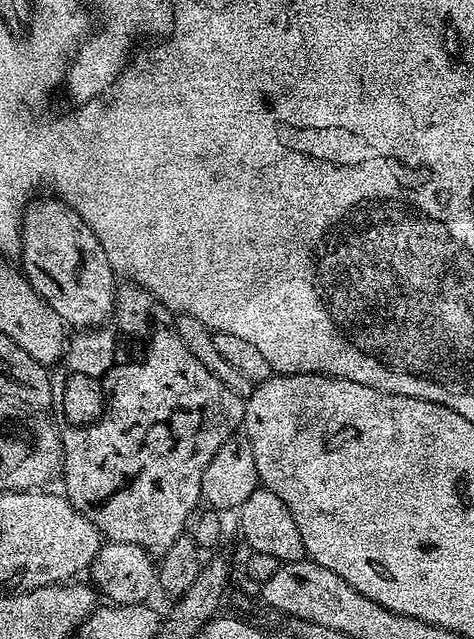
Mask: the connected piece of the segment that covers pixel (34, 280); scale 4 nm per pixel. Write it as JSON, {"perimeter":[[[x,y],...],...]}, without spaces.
{"perimeter":[[[36,196],[24,208],[24,218],[20,222],[20,252],[19,261],[24,261],[22,273],[28,283],[58,312],[58,316],[72,328],[95,328],[103,326],[112,317],[116,305],[118,278],[112,269],[110,260],[106,260],[106,252],[102,252],[102,244],[98,244],[98,236],[70,208],[55,196]]]}

